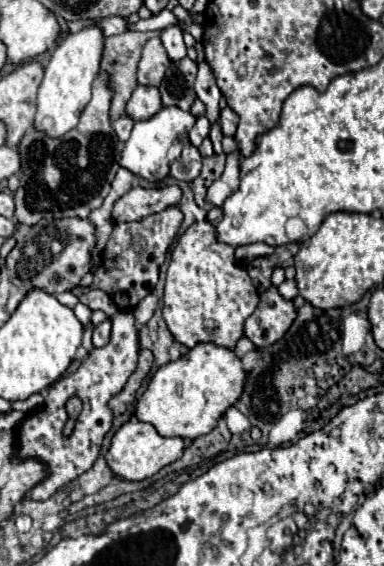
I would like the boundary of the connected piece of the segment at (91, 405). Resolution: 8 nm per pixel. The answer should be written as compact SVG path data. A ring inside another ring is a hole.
M116 313L110 317L110 321L112 321L112 335L110 335L108 345L94 349L88 355L88 359L78 367L76 373L58 379L46 391L44 405L38 411L28 413L26 419L18 425L20 457L36 457L36 459L44 461L52 471L48 479L38 483L30 491L30 499L34 499L34 501L48 499L64 483L68 483L68 481L76 479L78 475L82 475L84 471L88 471L94 465L94 461L98 459L106 433L112 429L114 415L108 407L108 401L124 389L128 377L136 369L140 345L138 345L138 331L136 331L136 321L134 321L132 313ZM72 395L82 399L84 409L82 409L80 417L76 419L76 427L74 427L70 441L60 441L60 431L68 419L64 405L66 405L68 397L72 397Z

